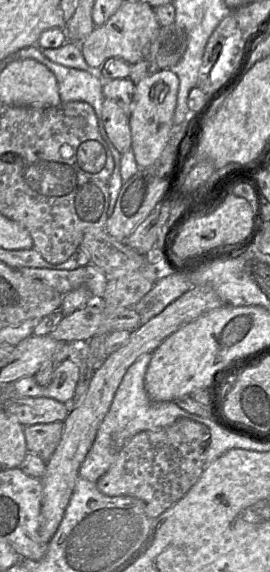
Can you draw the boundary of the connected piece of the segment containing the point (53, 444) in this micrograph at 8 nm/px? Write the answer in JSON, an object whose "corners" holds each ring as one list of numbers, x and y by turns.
{"corners":[[61,421,24,426,28,452,47,462,59,445,63,430]]}

